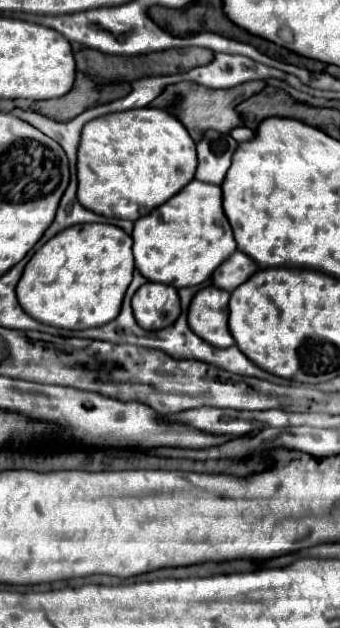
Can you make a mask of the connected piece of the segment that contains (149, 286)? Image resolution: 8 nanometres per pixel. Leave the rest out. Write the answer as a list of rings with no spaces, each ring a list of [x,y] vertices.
[[[145,282],[133,296],[133,314],[145,330],[167,328],[181,314],[179,294],[169,284]]]

